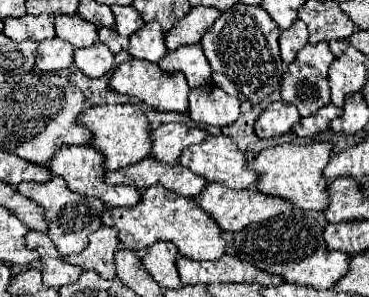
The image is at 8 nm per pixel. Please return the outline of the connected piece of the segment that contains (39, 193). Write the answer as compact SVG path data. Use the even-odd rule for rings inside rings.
M55 176L49 182L23 182L17 186L21 194L27 194L27 198L37 200L41 206L45 206L45 218L49 224L49 238L55 242L59 254L77 254L83 250L89 240L87 236L101 228L101 214L107 210L107 206L93 196L83 196L73 190L69 190L67 182L61 176Z

